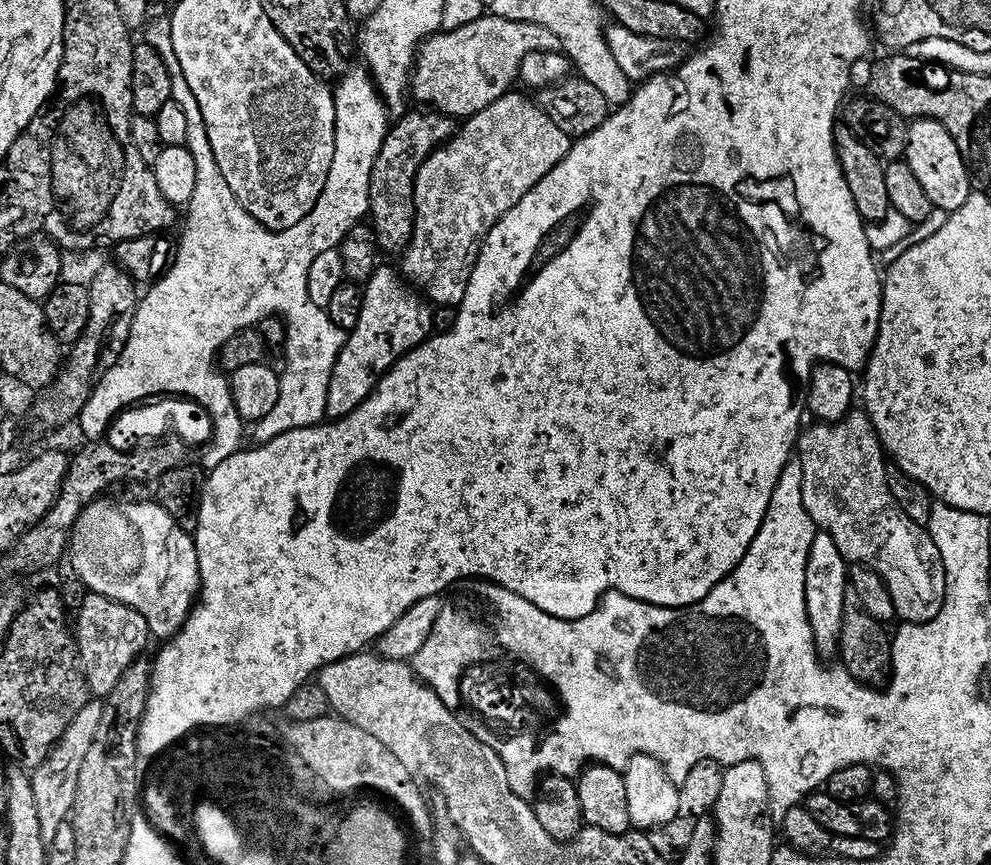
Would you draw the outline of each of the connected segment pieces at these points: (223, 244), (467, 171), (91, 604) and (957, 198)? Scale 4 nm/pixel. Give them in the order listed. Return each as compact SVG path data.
M164 16L154 20L155 18L145 27L144 40L145 43L159 50L172 72L173 99L182 106L186 118L189 119L190 138L186 146L194 155L194 162L198 166L198 186L194 190L191 204L186 208L188 229L184 232L184 240L179 241L180 253L174 270L167 272L147 289L148 296L146 292L140 301L140 309L136 312L134 330L127 340L126 350L93 392L90 402L78 417L78 424L81 424L83 432L88 436L86 438L96 442L107 435L114 419L131 407L155 398L195 400L210 410L215 426L214 437L209 448L203 451L205 454L202 458L203 466L211 472L222 462L228 461L233 454L241 451L244 427L246 427L237 409L233 389L229 385L218 386L218 376L213 370L216 371L220 351L236 336L236 333L246 328L256 328L271 316L284 316L285 322L288 323L288 345L284 348L285 354L288 355L288 369L283 369L282 372L281 400L274 408L274 412L255 425L255 443L269 444L271 440L287 432L299 428L314 428L318 424L325 423L328 415L327 398L330 394L331 376L334 374L340 352L345 346L346 332L343 332L328 317L329 313L317 306L314 298L310 296L308 285L310 268L318 258L322 258L322 254L326 254L326 250L340 248L352 228L369 215L370 182L374 174L374 162L390 131L390 115L377 84L367 69L356 68L343 77L341 88L337 87L334 92L336 153L322 198L318 198L314 210L305 220L298 222L298 226L287 228L284 232L274 232L265 224L258 223L240 205L240 199L236 197L234 190L230 190L230 182L222 178L218 152L210 146L209 130L202 114L201 103L198 102L194 90L186 80L174 50L172 19Z
M513 90L498 98L494 106L486 106L486 110L476 116L467 117L463 121L464 128L462 124L448 143L437 148L416 179L416 233L412 235L411 247L403 255L402 272L433 305L463 305L492 227L507 212L514 210L572 149L573 137L567 136L562 126L554 123L535 99L527 100L518 92Z
M89 594L80 608L80 628L78 624L78 646L86 665L88 686L96 698L111 697L112 691L122 682L132 664L141 659L144 647L150 641L149 625L138 610L120 604L105 596Z
M936 120L915 121L908 130L906 162L910 170L914 170L918 182L922 182L922 190L930 194L930 202L934 202L934 206L941 213L951 214L966 206L974 191L974 177L958 142L954 142L946 126Z

